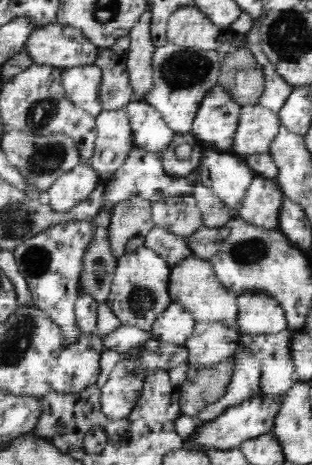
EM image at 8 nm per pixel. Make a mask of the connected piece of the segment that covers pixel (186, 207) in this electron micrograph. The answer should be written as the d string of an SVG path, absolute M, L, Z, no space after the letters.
M192 194L151 202L150 211L155 226L183 238L203 223L201 209Z

